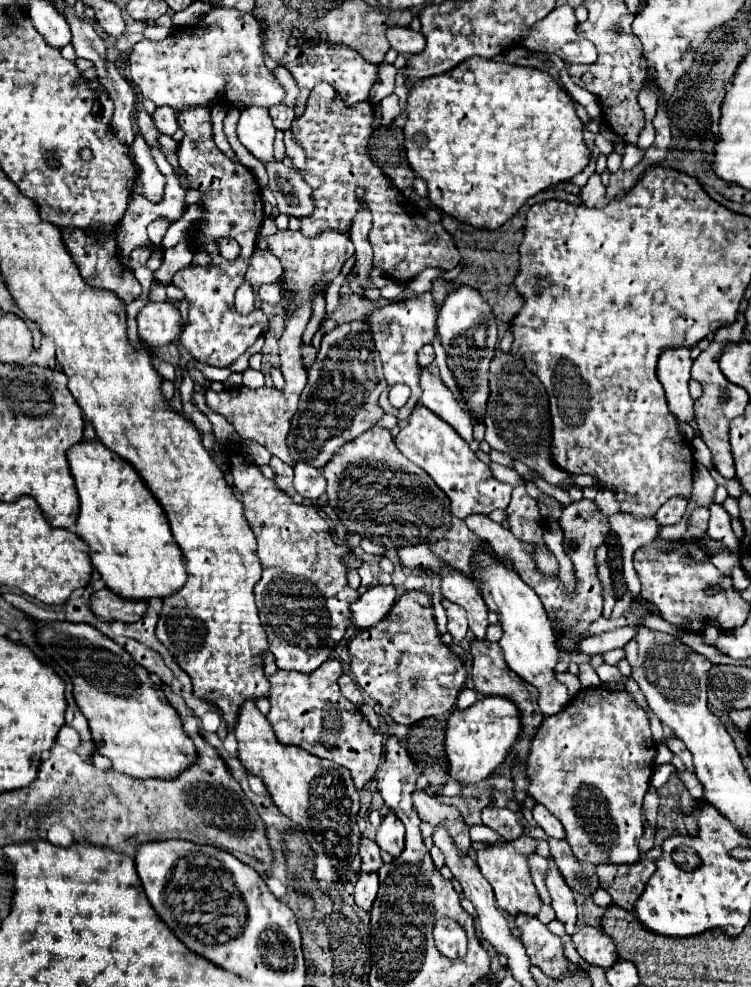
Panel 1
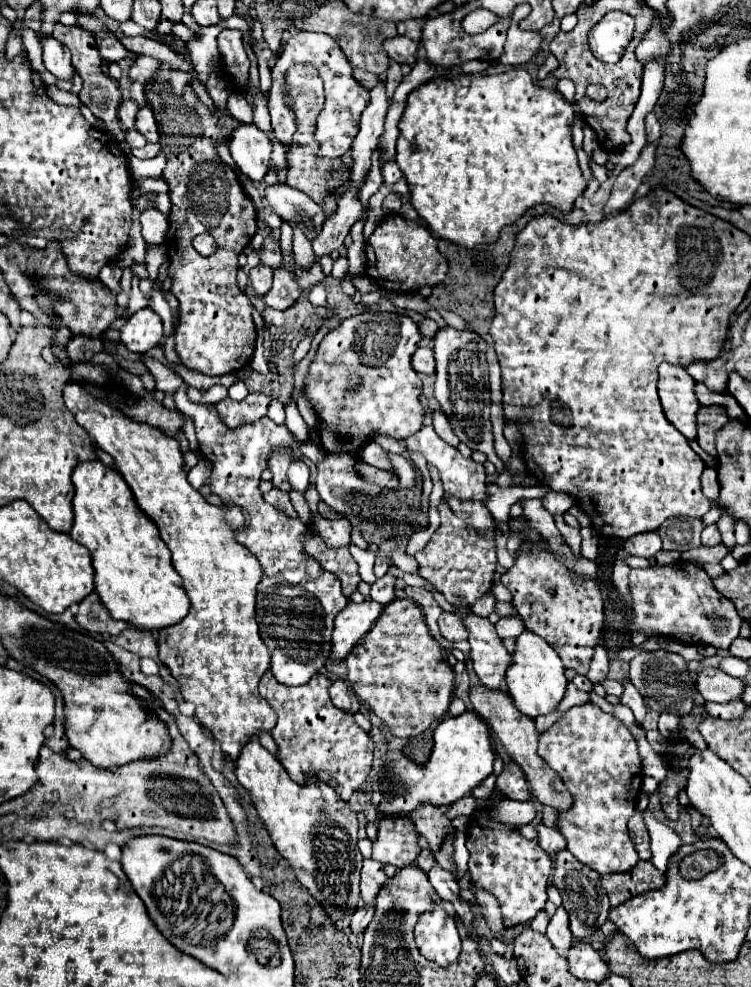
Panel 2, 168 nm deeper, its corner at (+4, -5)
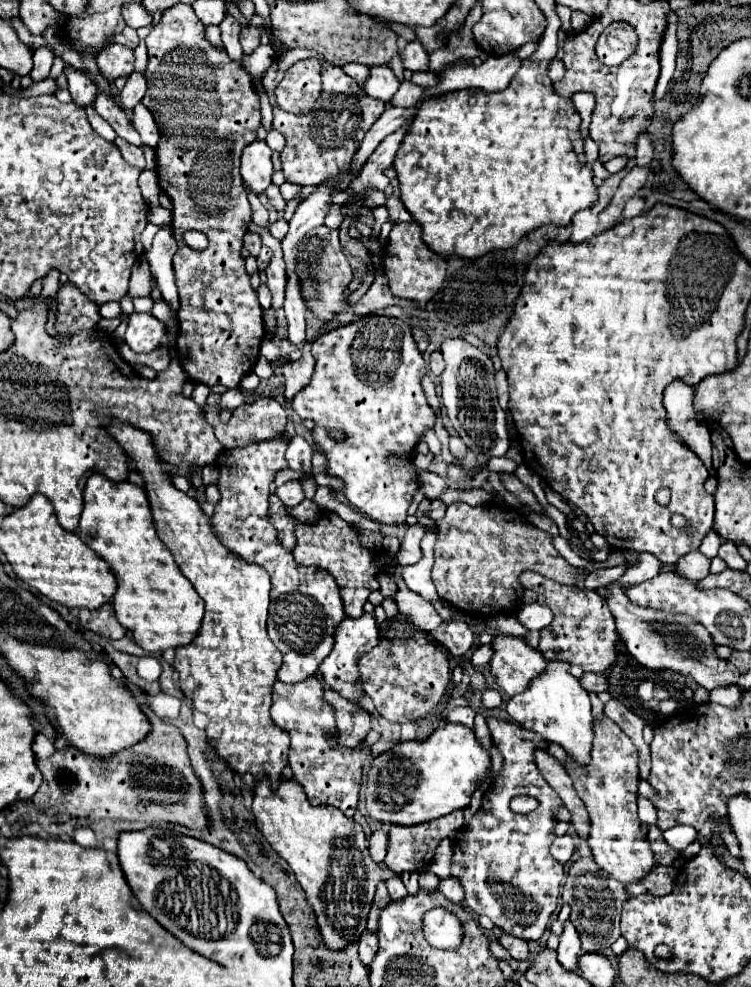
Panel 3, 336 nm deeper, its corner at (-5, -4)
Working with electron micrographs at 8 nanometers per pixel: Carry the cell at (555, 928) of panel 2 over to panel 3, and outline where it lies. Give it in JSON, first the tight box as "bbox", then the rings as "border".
{"bbox":[556,919,582,971],"border":[[[570,919],[564,923],[564,931],[560,935],[556,951],[558,951],[558,961],[564,965],[564,969],[574,971],[578,965],[578,957],[582,955],[582,947],[578,945],[578,933]]]}

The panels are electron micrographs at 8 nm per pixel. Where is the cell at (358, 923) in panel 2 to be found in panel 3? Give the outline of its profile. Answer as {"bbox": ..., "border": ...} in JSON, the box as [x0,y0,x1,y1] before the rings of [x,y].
{"bbox":[358,931,378,965],"border":[[[370,931],[362,933],[362,937],[358,939],[358,953],[360,953],[362,963],[370,965],[372,957],[376,955],[376,951],[378,951],[378,937],[376,937],[376,933],[370,933]]]}

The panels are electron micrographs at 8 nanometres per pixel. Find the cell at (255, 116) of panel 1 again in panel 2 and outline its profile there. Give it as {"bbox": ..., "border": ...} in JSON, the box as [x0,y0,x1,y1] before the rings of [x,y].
{"bbox":[229,124,271,182],"border":[[[241,124],[233,132],[229,150],[235,164],[249,180],[253,182],[263,180],[271,162],[271,142],[265,134],[261,134],[261,130],[257,130],[257,126]]]}

